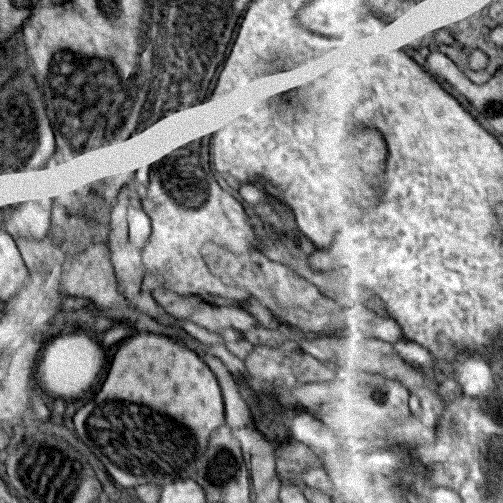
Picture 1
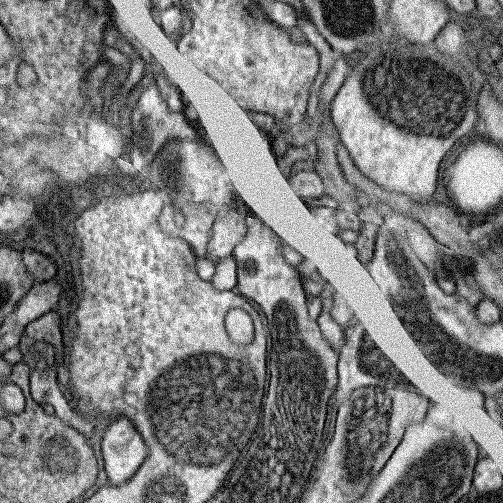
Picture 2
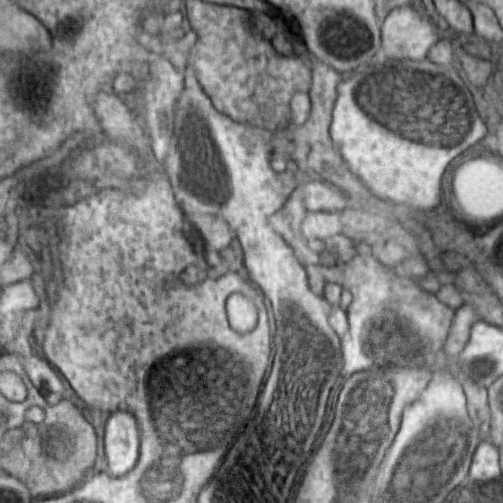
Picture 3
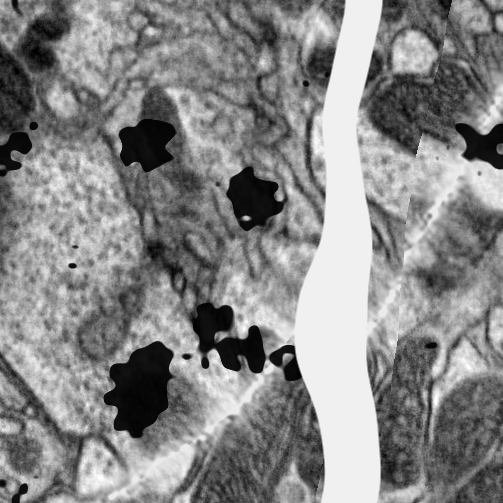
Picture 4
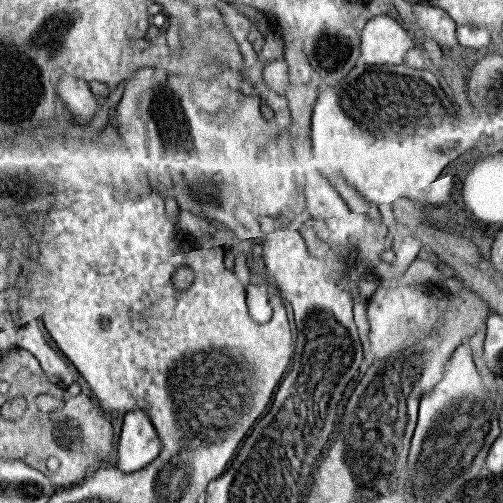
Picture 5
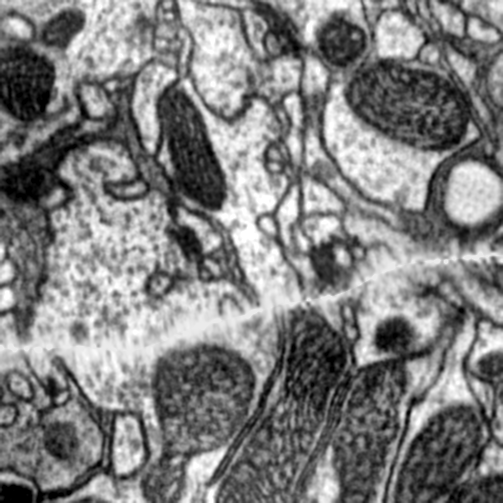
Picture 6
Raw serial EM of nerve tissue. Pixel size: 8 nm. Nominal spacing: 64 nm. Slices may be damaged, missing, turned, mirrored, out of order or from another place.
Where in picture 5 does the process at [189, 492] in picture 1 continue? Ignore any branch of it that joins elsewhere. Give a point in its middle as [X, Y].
[384, 42]

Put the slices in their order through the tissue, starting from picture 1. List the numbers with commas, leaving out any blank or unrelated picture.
1, 4, 5, 6, 3, 2

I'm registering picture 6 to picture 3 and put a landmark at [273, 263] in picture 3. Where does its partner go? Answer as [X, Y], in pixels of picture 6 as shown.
[266, 264]

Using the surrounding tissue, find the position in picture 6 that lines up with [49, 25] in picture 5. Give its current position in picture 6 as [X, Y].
[60, 20]

